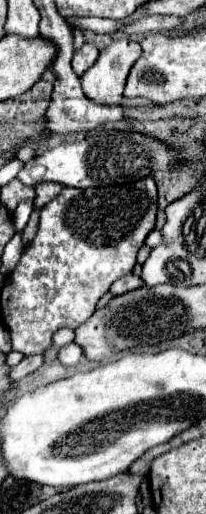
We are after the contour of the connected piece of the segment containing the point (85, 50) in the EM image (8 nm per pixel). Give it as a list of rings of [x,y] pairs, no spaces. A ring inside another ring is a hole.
[[[83,44],[73,56],[73,70],[75,70],[75,74],[83,76],[83,72],[89,70],[95,64],[97,56],[99,56],[99,50],[93,44]]]

